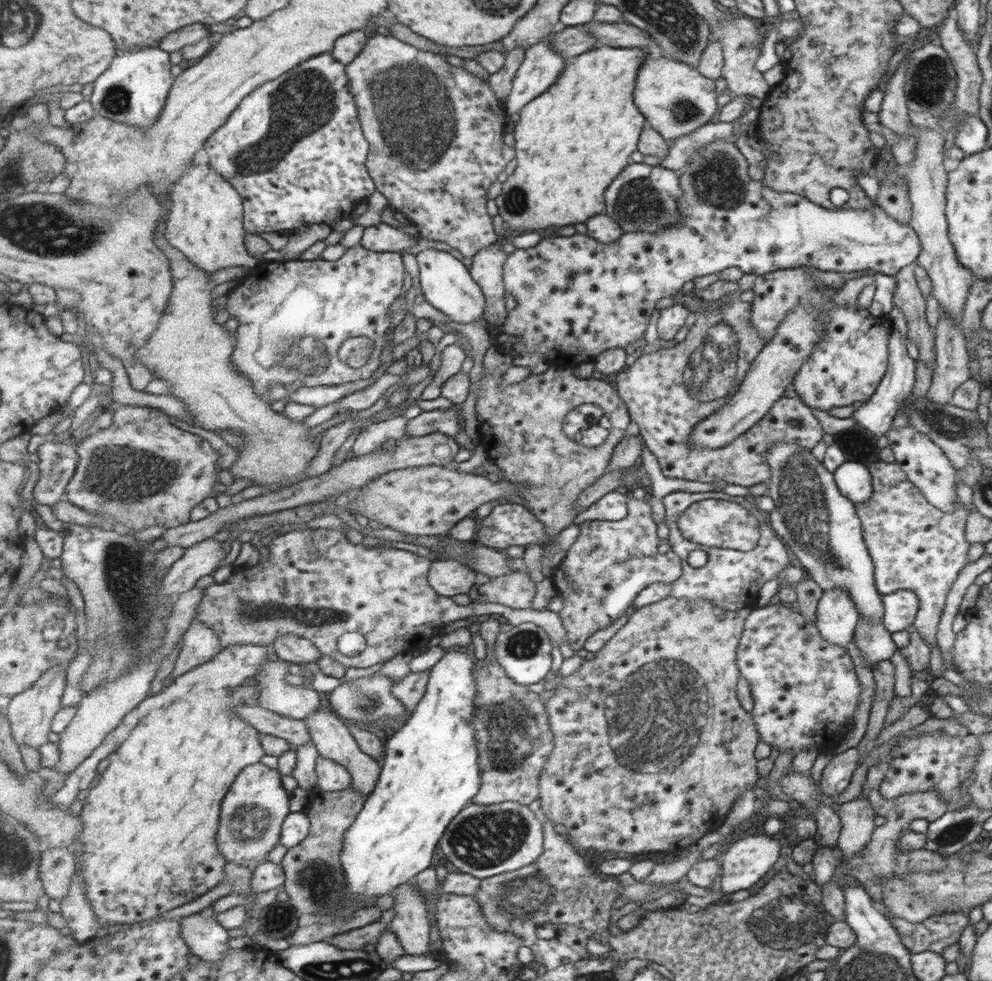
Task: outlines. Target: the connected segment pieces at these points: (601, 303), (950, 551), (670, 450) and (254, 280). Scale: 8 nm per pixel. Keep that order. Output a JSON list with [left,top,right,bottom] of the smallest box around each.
[[491,138,920,369],[861,461,974,646],[617,297,824,485],[226,244,408,397]]

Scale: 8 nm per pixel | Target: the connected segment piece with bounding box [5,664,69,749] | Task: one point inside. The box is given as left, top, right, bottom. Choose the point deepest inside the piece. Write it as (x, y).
(31, 713)

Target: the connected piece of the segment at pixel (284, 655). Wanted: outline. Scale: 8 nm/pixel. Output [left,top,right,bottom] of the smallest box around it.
[273,634,322,665]

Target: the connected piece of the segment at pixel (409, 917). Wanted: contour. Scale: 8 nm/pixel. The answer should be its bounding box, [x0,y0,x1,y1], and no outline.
[390,881,431,954]

